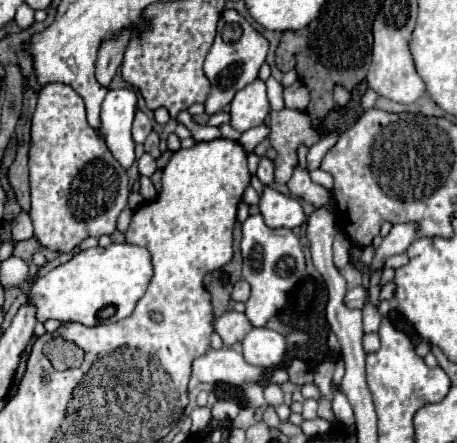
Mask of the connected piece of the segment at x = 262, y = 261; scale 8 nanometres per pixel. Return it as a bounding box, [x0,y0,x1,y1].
[241,216,305,328]

